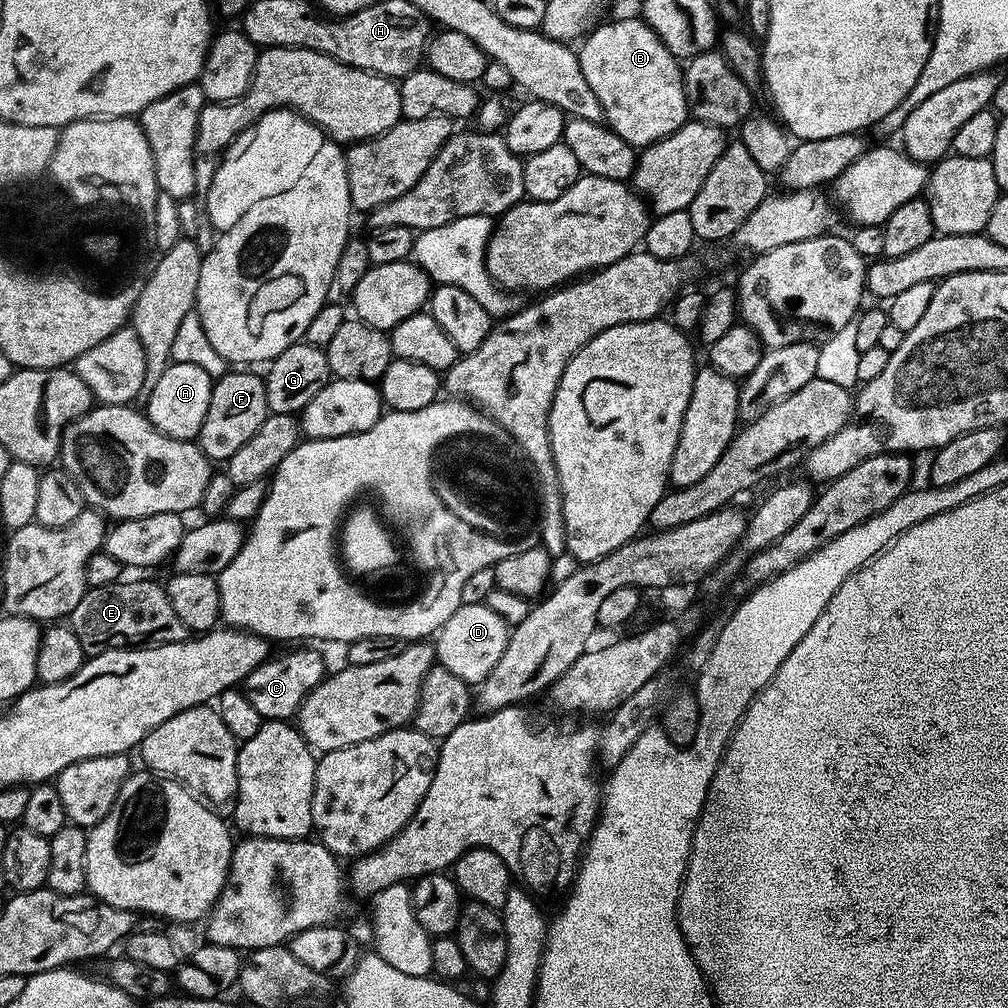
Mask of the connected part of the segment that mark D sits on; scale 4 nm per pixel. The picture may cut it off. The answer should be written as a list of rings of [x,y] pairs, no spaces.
[[[486,603],[461,604],[446,621],[434,637],[436,658],[439,664],[446,666],[450,674],[458,674],[470,686],[479,686],[484,679],[498,666],[502,650],[506,650],[510,626],[498,616]]]

